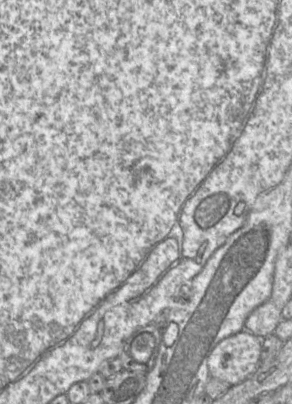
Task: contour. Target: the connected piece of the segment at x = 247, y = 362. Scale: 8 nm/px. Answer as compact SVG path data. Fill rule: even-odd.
M242 330L221 340L208 358L209 373L231 386L251 376L260 365L262 339Z

